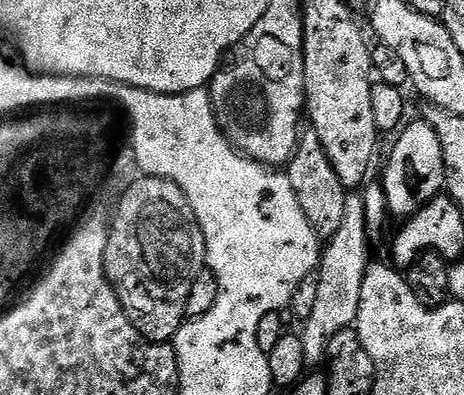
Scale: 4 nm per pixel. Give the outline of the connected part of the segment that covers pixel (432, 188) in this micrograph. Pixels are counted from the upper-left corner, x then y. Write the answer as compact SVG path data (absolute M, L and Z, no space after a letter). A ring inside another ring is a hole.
M429 122L410 123L395 136L396 144L393 145L392 152L384 163L384 176L382 176L388 210L395 218L397 215L400 221L416 214L424 208L424 204L437 198L446 187L444 162L435 128Z

